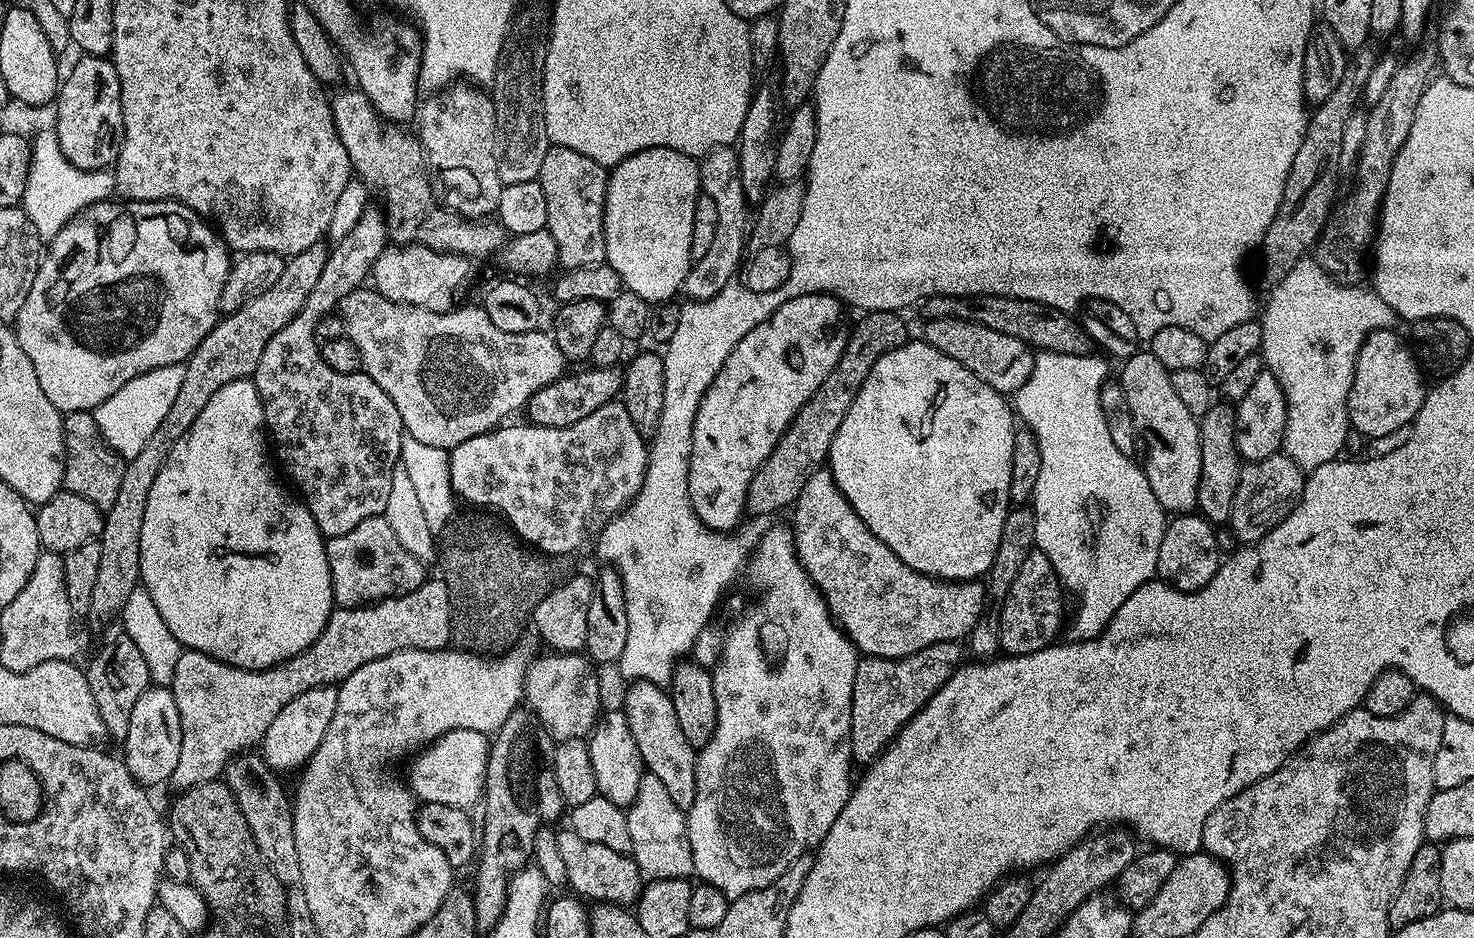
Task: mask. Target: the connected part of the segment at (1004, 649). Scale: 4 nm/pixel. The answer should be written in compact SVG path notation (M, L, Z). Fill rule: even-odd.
M1039 550L1028 554L1000 608L1000 652L1009 656L1025 656L1057 643L1059 636L1056 635L1066 624L1064 597L1066 592L1046 554Z

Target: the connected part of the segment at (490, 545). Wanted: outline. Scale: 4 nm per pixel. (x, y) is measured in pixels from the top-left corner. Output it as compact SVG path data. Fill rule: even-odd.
M457 515L439 533L438 576L446 586L448 607L452 609L451 643L466 652L499 654L519 641L516 639L524 627L529 627L538 602L542 602L542 598L552 591L554 579L552 568L547 564L549 561L541 553L521 543L511 527L505 526L495 515L484 515L488 516Z

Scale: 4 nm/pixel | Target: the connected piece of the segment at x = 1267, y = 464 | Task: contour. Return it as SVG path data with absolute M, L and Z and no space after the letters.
M1283 454L1245 463L1240 470L1230 521L1230 529L1240 539L1239 543L1244 546L1259 544L1262 537L1274 530L1274 526L1281 524L1302 498L1305 479L1300 467Z

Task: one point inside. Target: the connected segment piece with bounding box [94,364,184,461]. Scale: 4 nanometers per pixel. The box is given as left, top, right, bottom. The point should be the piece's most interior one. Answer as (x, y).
(126, 420)

